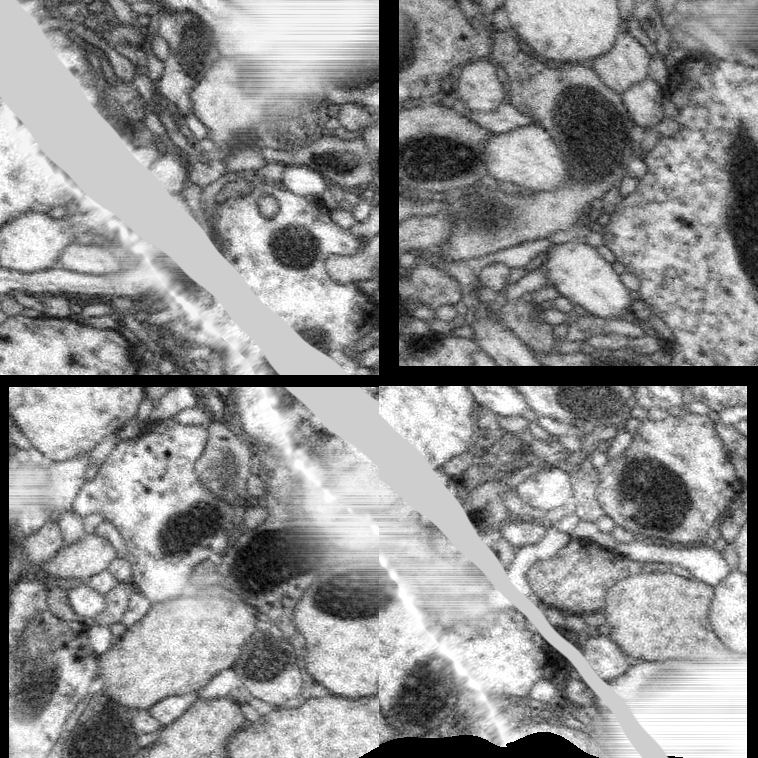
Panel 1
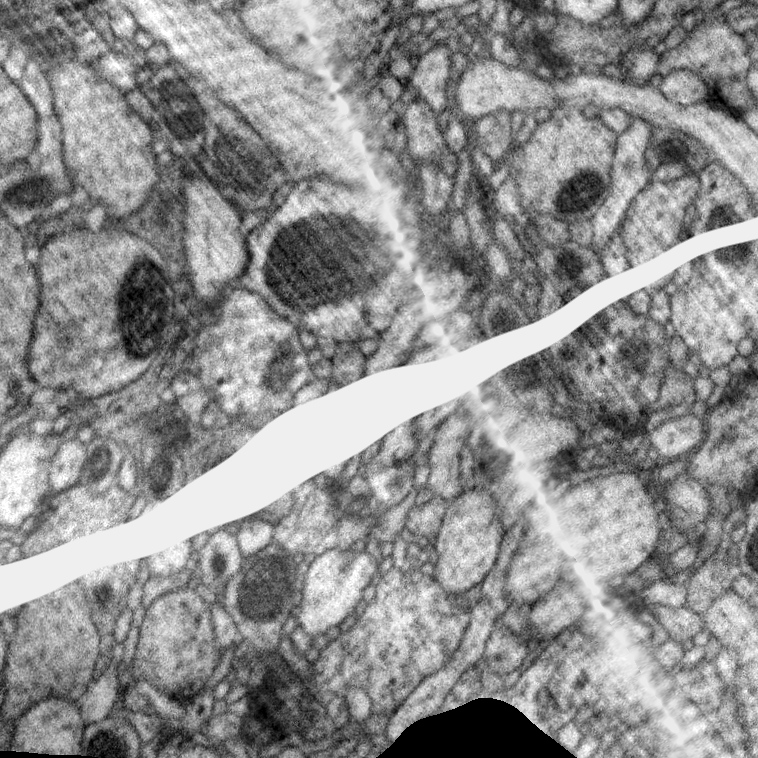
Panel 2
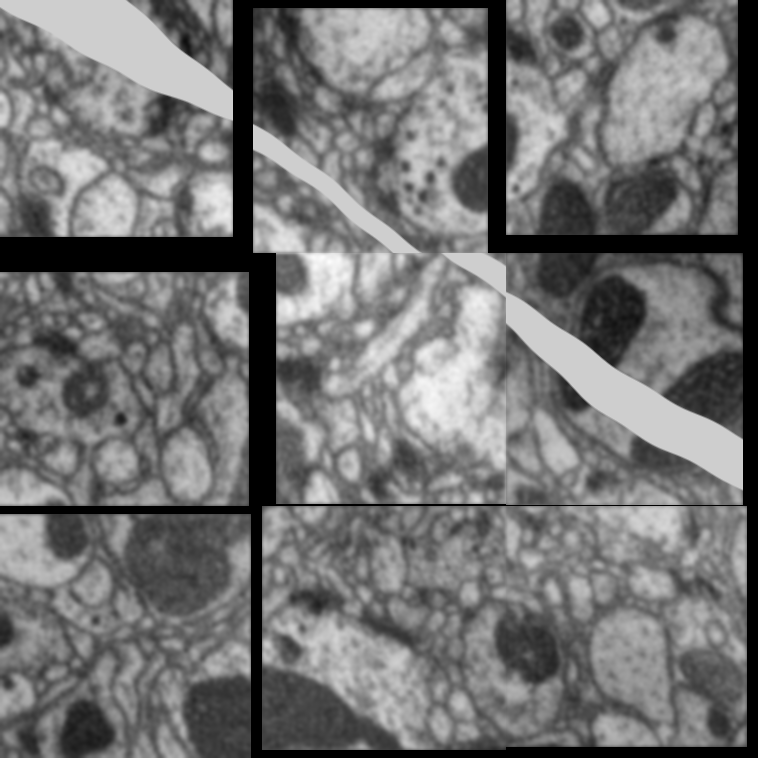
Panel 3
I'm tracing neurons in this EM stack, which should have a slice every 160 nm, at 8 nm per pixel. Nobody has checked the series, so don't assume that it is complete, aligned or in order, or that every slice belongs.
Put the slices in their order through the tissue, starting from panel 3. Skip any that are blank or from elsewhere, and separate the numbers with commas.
3, 1, 2

